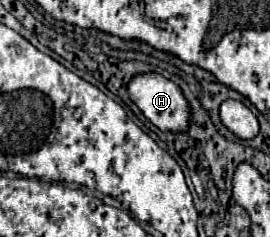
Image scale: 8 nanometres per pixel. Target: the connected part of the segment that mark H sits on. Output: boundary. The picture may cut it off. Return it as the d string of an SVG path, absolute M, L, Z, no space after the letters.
M149 71L149 73L137 73L129 83L127 83L127 93L131 101L141 109L141 113L161 131L173 131L173 133L185 133L189 129L191 121L191 107L189 101L185 99L183 91L179 89L177 83L171 79L163 77L161 73Z

